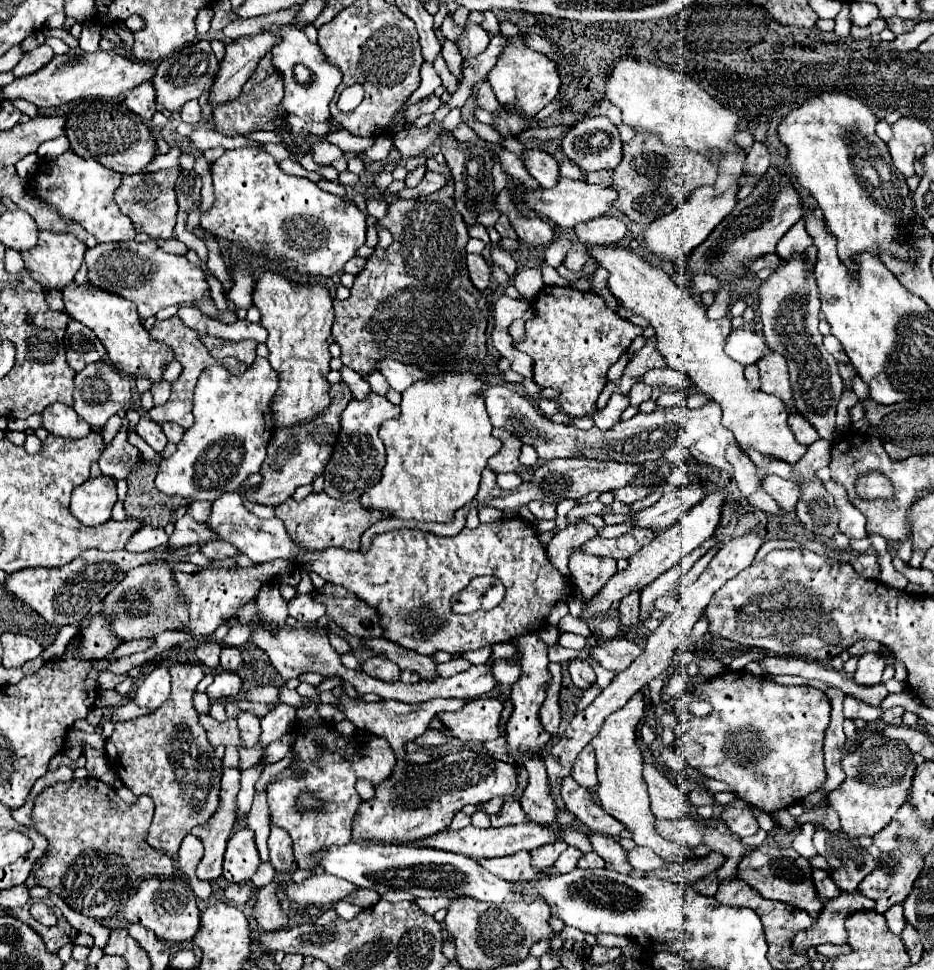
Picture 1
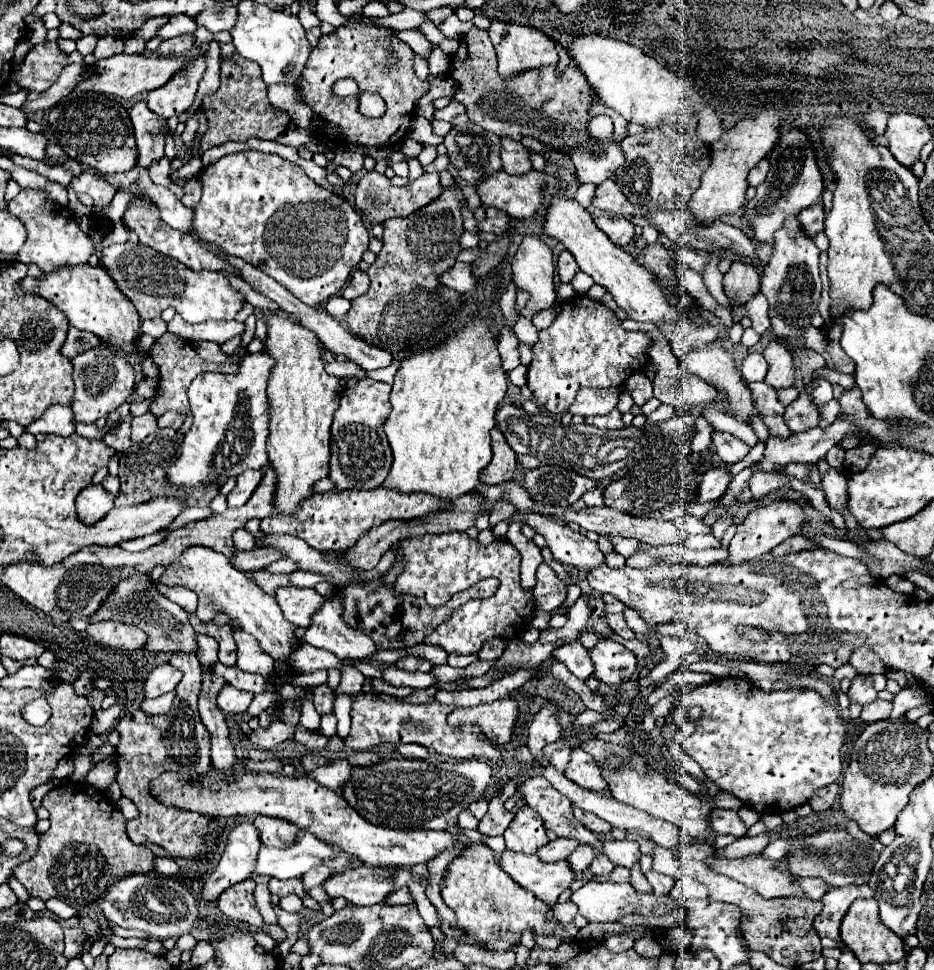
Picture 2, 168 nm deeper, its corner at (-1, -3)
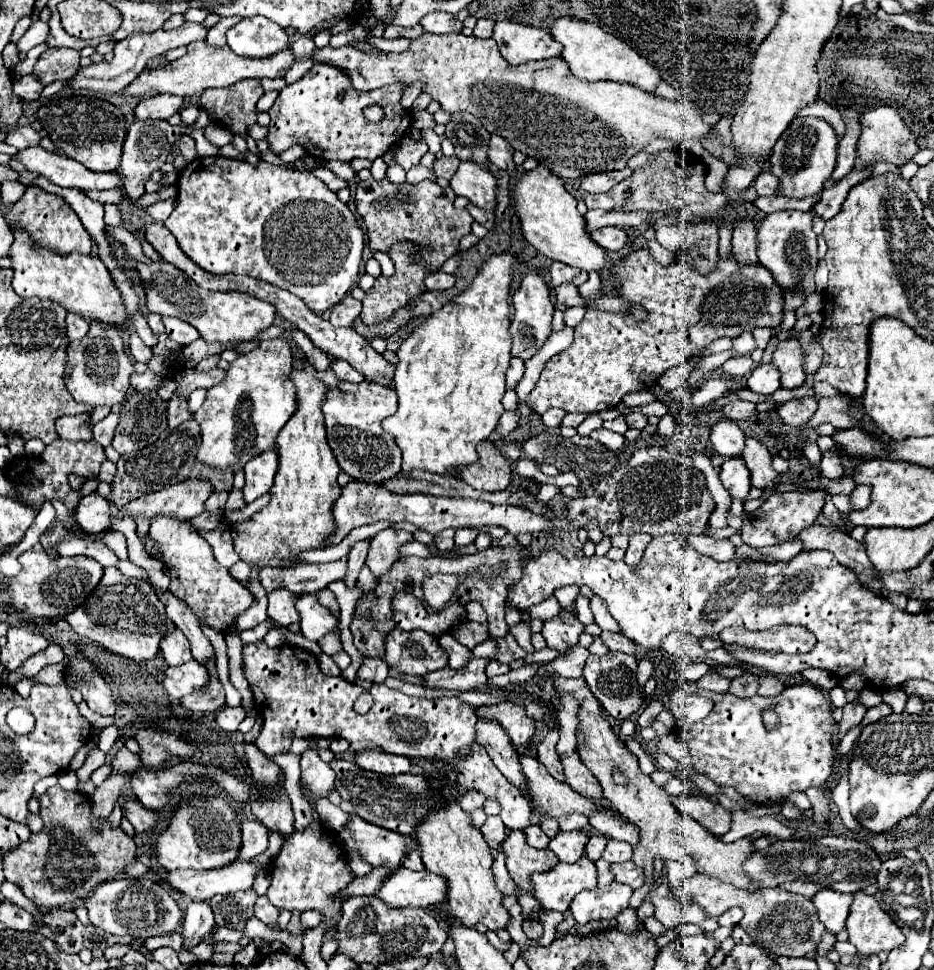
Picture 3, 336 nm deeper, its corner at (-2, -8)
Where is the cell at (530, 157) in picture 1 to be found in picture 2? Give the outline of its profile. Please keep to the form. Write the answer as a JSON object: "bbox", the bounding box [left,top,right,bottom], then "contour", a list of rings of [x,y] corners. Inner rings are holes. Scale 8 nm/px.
{"bbox":[501,138,531,174],"contour":[[[503,138],[503,152],[501,152],[501,160],[503,160],[503,170],[509,174],[525,174],[531,170],[531,158],[529,158],[529,150],[515,140]]]}

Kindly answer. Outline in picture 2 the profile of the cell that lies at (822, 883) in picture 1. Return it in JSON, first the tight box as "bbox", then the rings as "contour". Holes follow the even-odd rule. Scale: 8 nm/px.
{"bbox":[799,878,831,900],"contour":[[[801,878],[799,884],[805,890],[805,894],[813,900],[821,900],[827,894],[827,890],[831,890],[831,886],[819,878]]]}

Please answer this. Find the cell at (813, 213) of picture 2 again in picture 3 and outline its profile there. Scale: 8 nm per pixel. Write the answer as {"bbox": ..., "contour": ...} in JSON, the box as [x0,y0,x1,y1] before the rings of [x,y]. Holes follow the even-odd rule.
{"bbox":[814,167,872,221],"contour":[[[868,167],[864,171],[850,171],[846,177],[842,177],[840,181],[836,181],[836,185],[832,185],[830,189],[822,191],[822,199],[814,207],[814,213],[820,215],[820,217],[824,217],[828,221],[830,217],[834,217],[840,211],[840,207],[842,207],[846,195],[848,195],[848,191],[852,187],[856,187],[856,183],[866,181],[868,177],[872,177],[872,169],[868,169]]]}

